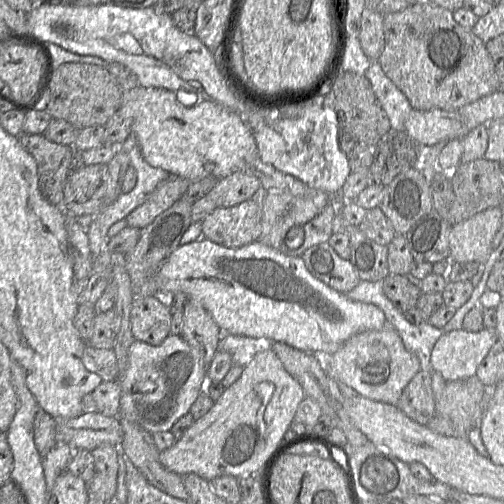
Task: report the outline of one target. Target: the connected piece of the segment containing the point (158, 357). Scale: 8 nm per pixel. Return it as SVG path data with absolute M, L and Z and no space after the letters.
M170 334L159 346L134 340L129 349L127 371L118 382L121 388L118 417L126 418L153 434L170 431L179 418L189 413L192 404L204 390L207 379L198 353L180 335Z

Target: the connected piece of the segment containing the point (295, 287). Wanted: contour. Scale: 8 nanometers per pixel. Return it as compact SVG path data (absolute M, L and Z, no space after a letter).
M203 239L180 245L155 276L157 296L177 294L201 304L223 333L246 336L259 341L283 342L303 352L333 355L353 335L387 326L384 312L373 304L351 300L315 278L306 268L302 256L287 256L256 240L238 248L227 248Z

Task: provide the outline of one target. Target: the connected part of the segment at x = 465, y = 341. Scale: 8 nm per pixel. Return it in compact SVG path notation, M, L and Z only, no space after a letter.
M464 329L443 333L431 353L431 367L449 381L463 380L475 376L477 367L482 363L492 346L498 341L496 329L483 329L468 332Z

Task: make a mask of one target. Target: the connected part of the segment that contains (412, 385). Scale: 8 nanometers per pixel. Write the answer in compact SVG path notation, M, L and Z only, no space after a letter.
M420 370L404 388L396 407L413 421L427 425L435 413L431 372Z

